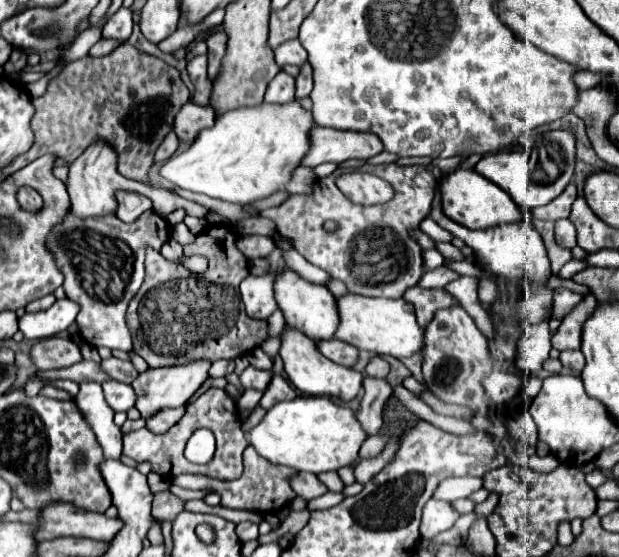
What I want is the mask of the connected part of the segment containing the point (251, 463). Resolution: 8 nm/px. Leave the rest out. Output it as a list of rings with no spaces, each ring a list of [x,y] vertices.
[[[248,447],[244,451],[244,473],[234,481],[220,481],[220,479],[212,479],[208,475],[200,475],[200,473],[184,473],[180,477],[174,477],[174,483],[180,485],[180,487],[186,487],[186,489],[214,491],[222,497],[224,507],[258,511],[258,513],[274,513],[274,509],[276,511],[284,509],[286,503],[292,503],[292,499],[296,497],[294,489],[290,487],[290,481],[294,477],[296,477],[296,469],[272,465],[272,463],[264,461],[252,447]]]

